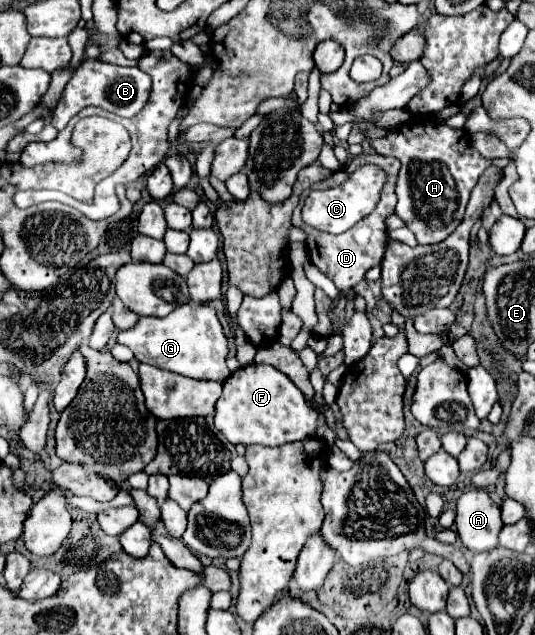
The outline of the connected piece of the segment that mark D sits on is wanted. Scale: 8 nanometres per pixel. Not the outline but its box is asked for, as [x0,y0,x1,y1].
[291,153,399,293]

